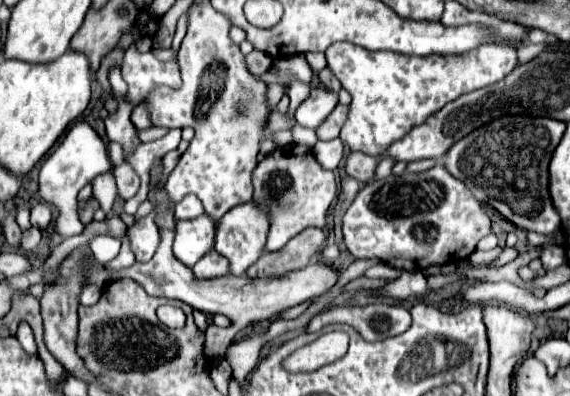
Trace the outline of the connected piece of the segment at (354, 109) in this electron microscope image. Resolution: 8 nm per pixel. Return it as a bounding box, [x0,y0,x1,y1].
[325,43,519,157]

